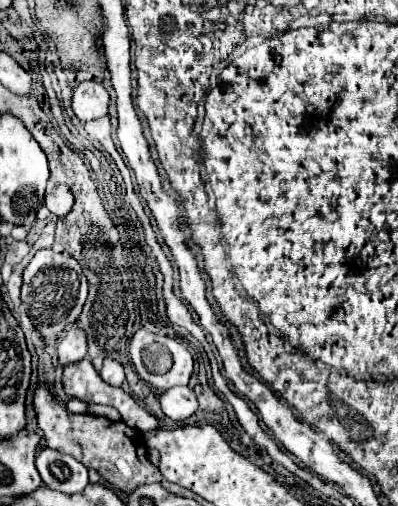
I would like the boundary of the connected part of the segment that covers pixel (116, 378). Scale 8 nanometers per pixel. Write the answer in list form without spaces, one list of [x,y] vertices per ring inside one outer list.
[[[104,358],[102,368],[100,368],[100,376],[110,386],[122,386],[122,382],[124,382],[124,368],[122,368],[120,362],[116,362],[112,358]]]

